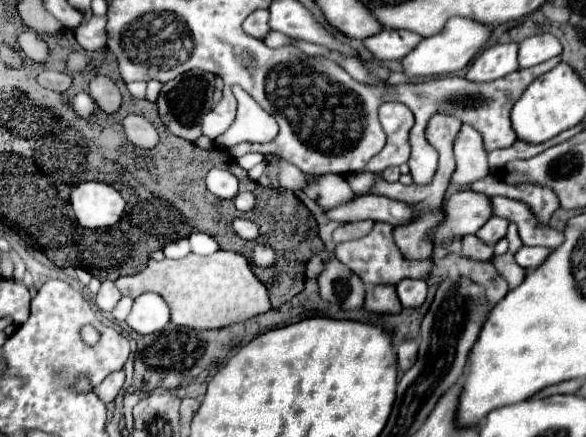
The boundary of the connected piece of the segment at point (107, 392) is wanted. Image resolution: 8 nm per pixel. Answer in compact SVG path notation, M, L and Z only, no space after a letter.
M119 370L119 372L111 374L107 380L103 380L103 384L99 384L93 392L99 394L99 400L103 400L105 404L109 404L109 402L113 402L115 396L119 394L123 382L125 382L125 372Z

